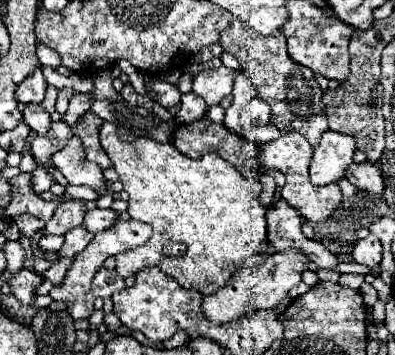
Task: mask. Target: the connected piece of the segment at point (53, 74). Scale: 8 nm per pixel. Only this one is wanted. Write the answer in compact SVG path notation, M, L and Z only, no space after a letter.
M43 66L43 74L45 74L45 80L59 90L73 90L73 92L93 90L93 78L89 78L89 76L79 76L79 74L61 76L61 74L57 74L57 70L47 68L47 66Z

